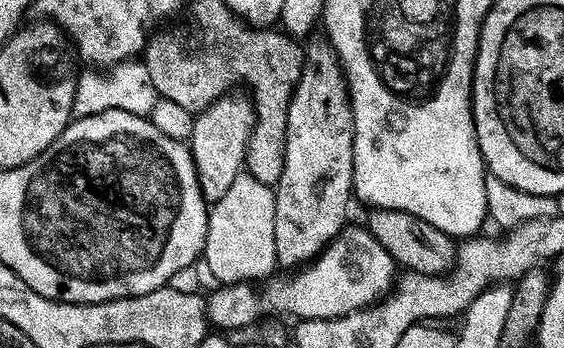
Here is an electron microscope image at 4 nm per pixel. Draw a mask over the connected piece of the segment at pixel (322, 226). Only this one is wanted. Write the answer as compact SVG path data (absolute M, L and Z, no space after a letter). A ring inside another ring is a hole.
M319 38L306 45L303 69L294 84L287 107L287 140L283 143L283 169L275 193L275 258L284 269L306 266L326 248L330 240L343 231L347 220L347 203L353 200L353 122L349 85L339 60L326 39Z

